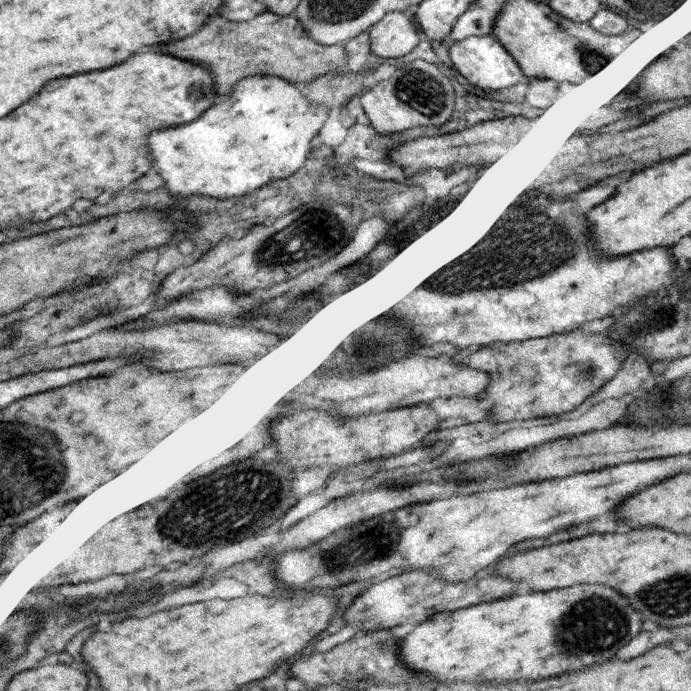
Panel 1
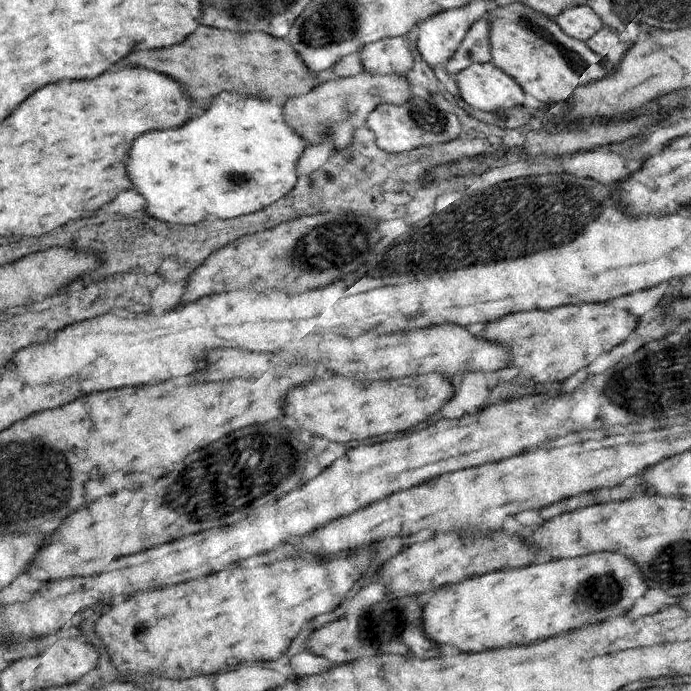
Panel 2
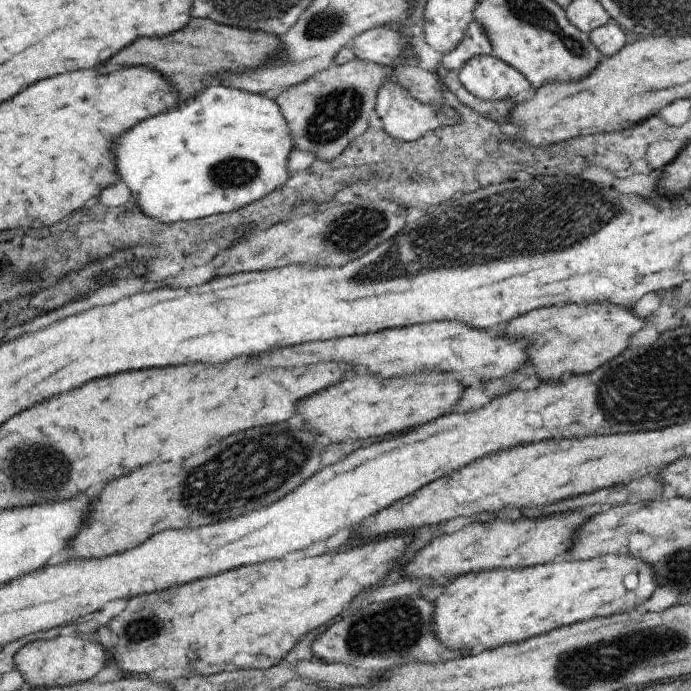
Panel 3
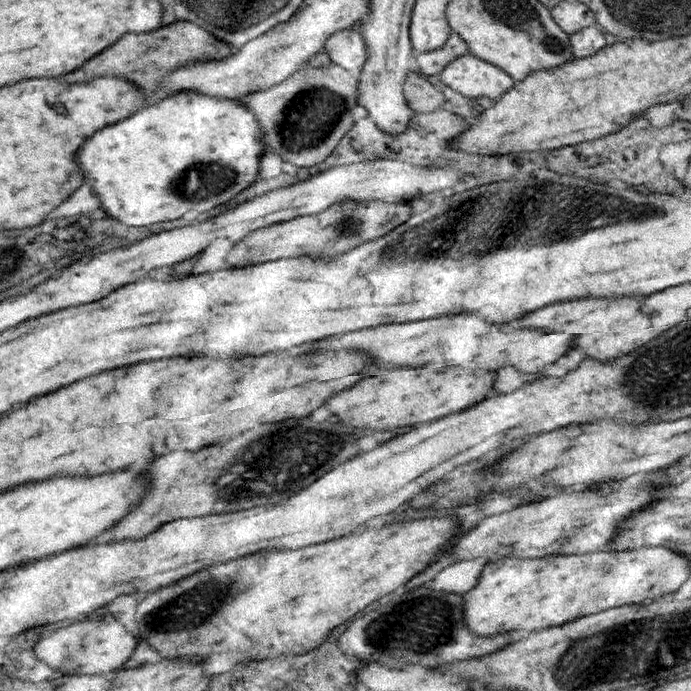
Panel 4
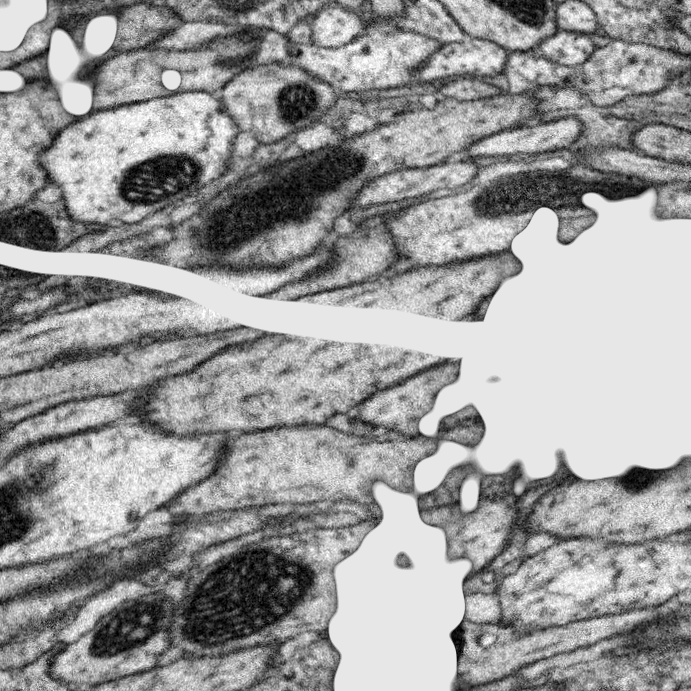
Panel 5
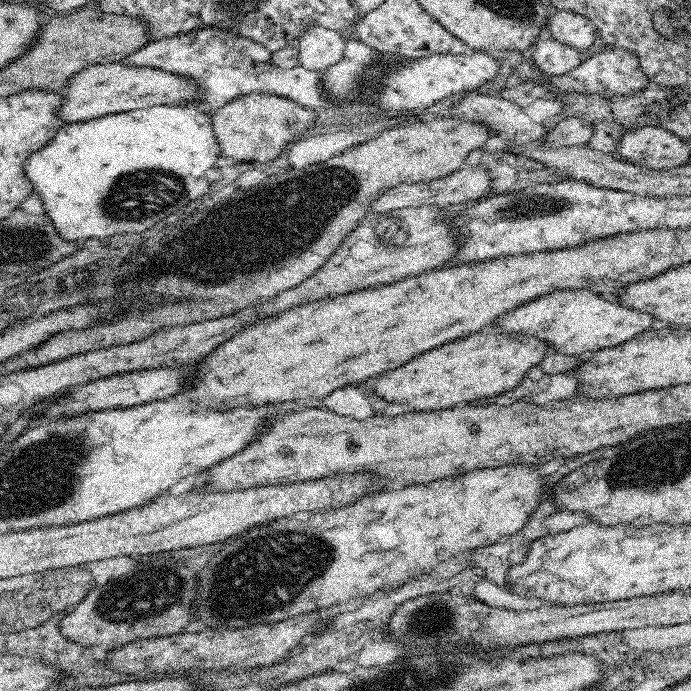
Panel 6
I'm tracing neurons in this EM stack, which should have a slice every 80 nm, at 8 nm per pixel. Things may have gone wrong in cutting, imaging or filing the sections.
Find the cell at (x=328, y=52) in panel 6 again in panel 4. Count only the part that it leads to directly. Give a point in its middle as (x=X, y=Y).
(x=346, y=48)

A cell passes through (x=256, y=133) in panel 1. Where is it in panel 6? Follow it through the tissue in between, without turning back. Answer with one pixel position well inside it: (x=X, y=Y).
(x=120, y=173)

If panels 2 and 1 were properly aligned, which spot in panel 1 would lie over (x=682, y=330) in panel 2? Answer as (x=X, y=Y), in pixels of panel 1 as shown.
(x=688, y=353)

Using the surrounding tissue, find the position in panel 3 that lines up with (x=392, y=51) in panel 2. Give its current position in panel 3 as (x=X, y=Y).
(x=399, y=43)

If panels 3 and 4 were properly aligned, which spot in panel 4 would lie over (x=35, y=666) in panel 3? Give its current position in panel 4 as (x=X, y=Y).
(x=48, y=664)

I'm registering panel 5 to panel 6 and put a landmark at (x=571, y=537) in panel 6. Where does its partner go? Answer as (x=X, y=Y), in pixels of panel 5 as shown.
(x=570, y=548)

